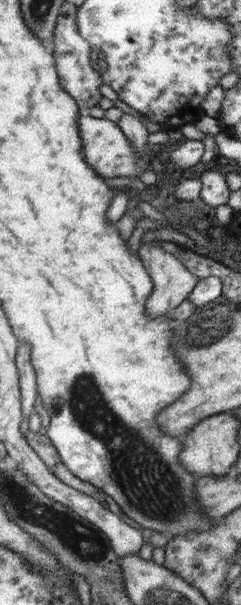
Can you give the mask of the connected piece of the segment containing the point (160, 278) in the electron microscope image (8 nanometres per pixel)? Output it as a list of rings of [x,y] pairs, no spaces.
[[[151,240],[140,244],[138,256],[147,261],[151,277],[155,277],[155,297],[151,297],[151,313],[155,317],[167,315],[195,288],[198,279],[173,254]]]

